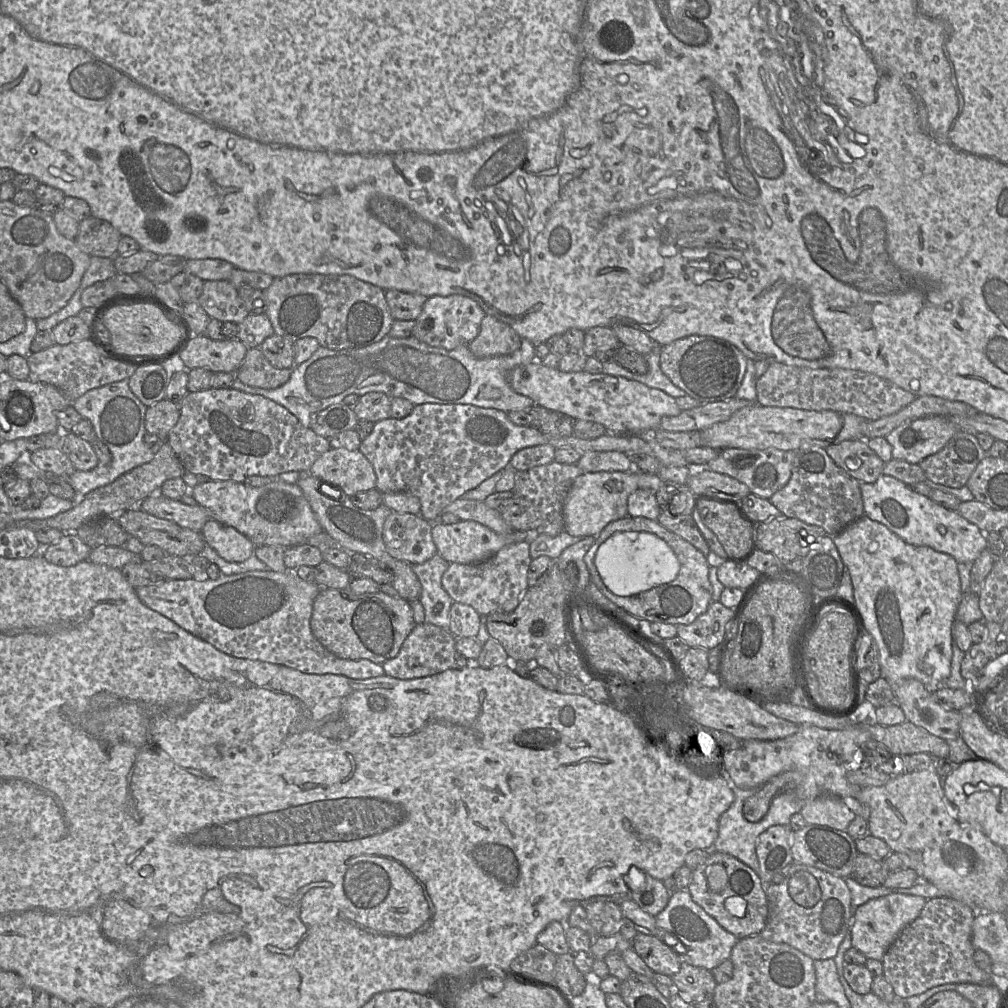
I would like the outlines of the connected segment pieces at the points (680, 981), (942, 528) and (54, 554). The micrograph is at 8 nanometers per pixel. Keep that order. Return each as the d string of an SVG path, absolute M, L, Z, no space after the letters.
M682 962L678 973L672 977L675 991L688 1001L697 1003L710 996L712 999L717 982L711 971Z
M881 474L873 483L860 482L860 489L864 515L884 524L908 544L928 546L947 553L957 563L973 563L988 548L986 534L977 525L969 522L957 510L945 508L893 476Z
M65 532L58 543L43 547L40 554L49 563L68 567L87 560L91 551L74 532Z

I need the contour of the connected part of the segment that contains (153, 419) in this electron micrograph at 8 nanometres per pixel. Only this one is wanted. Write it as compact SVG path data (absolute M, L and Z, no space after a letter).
M163 399L147 407L145 413L146 432L166 440L167 435L180 417L180 404Z

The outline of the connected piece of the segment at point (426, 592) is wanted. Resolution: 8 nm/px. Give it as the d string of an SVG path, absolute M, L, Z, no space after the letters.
M436 553L422 564L412 565L412 569L422 587L418 600L424 607L424 623L433 624L448 630L449 612L453 600L442 586L442 576L449 564Z

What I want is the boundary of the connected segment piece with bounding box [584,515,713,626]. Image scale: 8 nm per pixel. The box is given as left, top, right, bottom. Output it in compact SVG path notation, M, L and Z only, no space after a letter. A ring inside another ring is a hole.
M627 515L621 519L610 522L594 537L594 543L584 556L584 562L591 577L591 581L607 599L628 614L649 621L650 623L657 622L677 626L693 623L708 609L712 602L713 589L709 581L709 564L706 556L689 542L662 527L656 520ZM618 532L648 532L664 540L673 550L679 561L680 569L677 577L671 582L631 596L617 596L609 591L594 565L594 557L599 546L610 536Z

